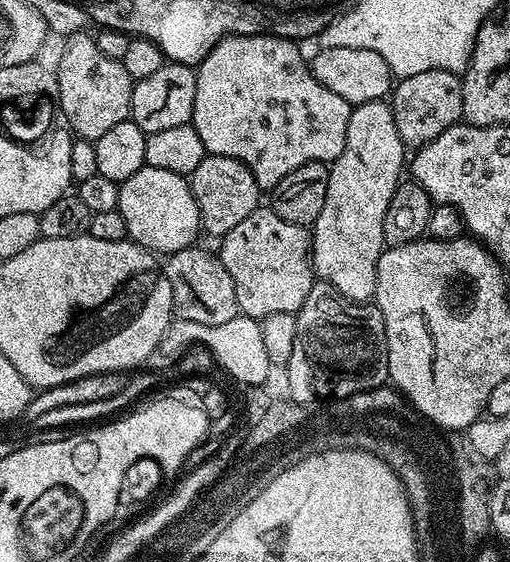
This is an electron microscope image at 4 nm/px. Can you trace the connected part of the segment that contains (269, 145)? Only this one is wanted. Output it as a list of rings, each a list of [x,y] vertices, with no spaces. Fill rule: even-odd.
[[[229,36],[226,40],[221,40],[219,44],[202,59],[201,64],[196,68],[196,102],[194,103],[193,125],[196,134],[200,134],[200,142],[204,142],[207,153],[211,156],[223,156],[224,158],[236,158],[248,166],[252,172],[252,178],[256,178],[259,189],[272,190],[280,182],[280,178],[285,178],[287,174],[292,174],[299,166],[304,166],[308,162],[320,162],[326,164],[333,162],[344,148],[345,134],[348,129],[348,120],[352,105],[344,102],[340,94],[332,94],[310,72],[308,61],[302,57],[297,43],[293,40],[285,40],[279,36]]]

